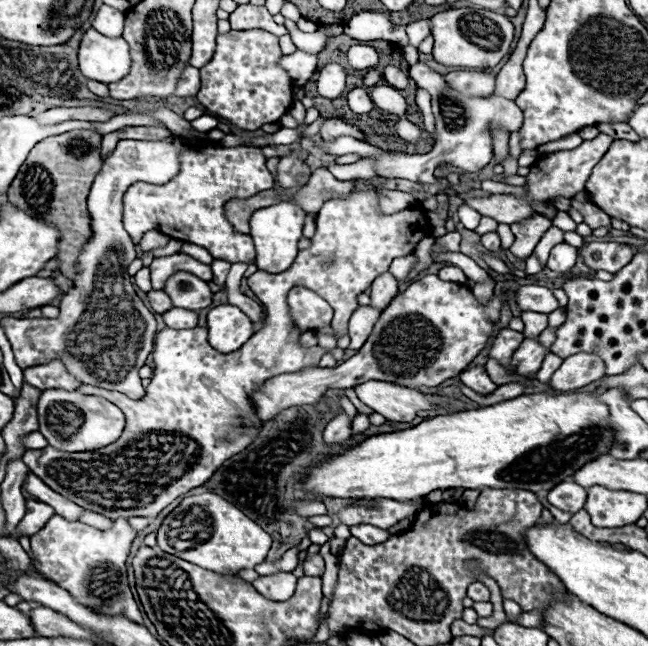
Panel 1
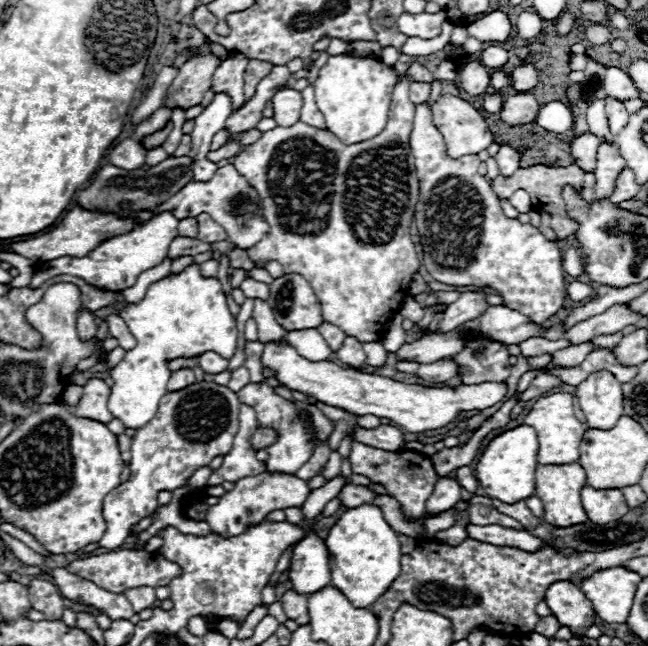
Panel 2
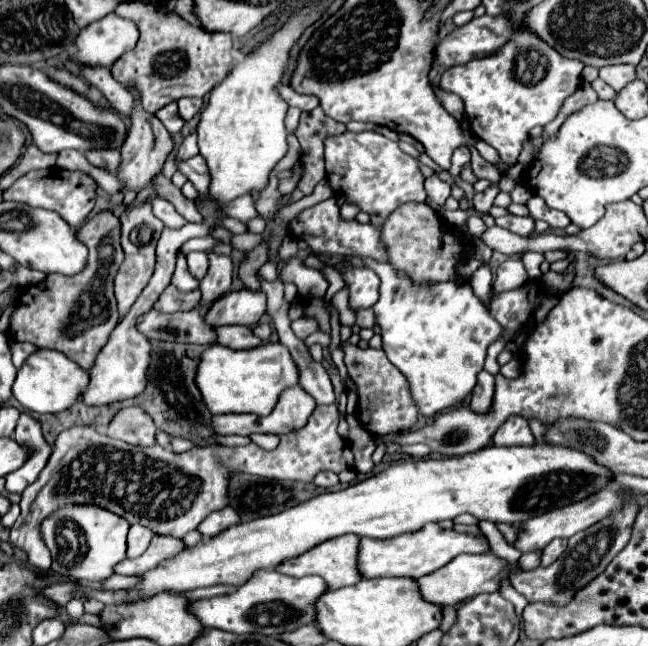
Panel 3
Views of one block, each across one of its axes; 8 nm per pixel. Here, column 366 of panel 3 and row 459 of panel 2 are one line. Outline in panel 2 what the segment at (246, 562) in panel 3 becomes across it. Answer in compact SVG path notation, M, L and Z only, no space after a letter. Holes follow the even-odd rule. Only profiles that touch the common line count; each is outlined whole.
M522 424L514 430L502 432L500 436L492 438L488 446L484 448L474 472L476 480L480 482L480 488L488 498L496 498L506 504L514 504L518 500L526 500L528 496L534 496L534 472L538 464L538 438L536 430Z

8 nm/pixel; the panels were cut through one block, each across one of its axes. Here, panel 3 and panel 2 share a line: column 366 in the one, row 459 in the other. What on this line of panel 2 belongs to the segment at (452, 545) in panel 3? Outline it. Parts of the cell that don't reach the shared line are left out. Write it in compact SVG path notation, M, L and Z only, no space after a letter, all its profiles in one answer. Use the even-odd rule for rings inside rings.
M550 394L536 400L528 416L524 418L524 424L532 426L538 434L538 462L540 464L572 464L578 462L578 446L586 432L586 426L576 420L574 408L572 408L572 394Z

